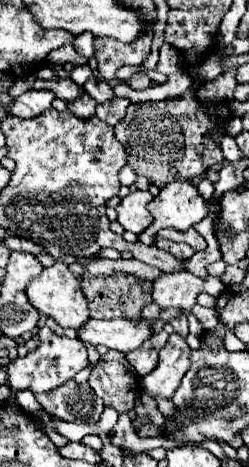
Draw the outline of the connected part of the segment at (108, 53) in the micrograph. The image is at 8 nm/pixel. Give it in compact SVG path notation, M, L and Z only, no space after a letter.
M146 35L146 39L138 39L138 43L130 45L118 43L114 39L96 39L96 61L102 79L116 79L116 73L122 67L140 67L150 53L150 43L152 35Z

